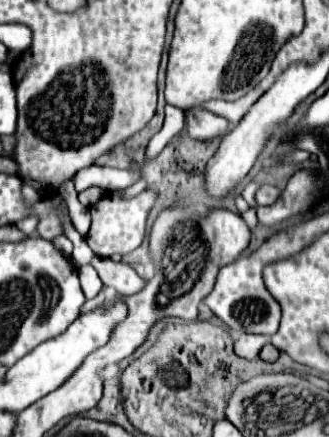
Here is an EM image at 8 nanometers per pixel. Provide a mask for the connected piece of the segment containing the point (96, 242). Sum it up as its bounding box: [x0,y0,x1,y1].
[86,191,155,258]

